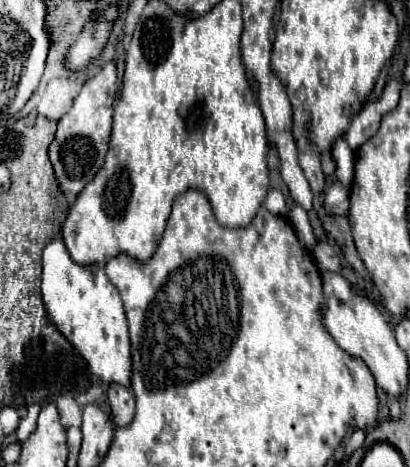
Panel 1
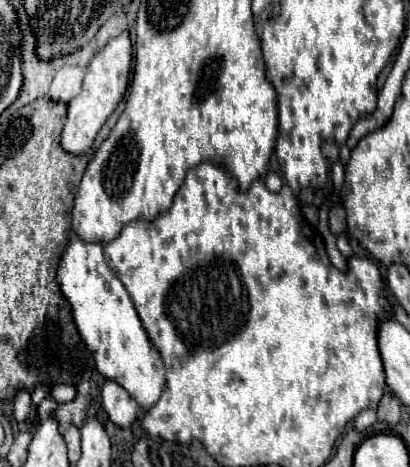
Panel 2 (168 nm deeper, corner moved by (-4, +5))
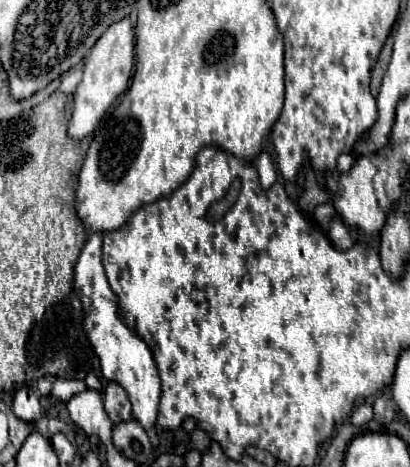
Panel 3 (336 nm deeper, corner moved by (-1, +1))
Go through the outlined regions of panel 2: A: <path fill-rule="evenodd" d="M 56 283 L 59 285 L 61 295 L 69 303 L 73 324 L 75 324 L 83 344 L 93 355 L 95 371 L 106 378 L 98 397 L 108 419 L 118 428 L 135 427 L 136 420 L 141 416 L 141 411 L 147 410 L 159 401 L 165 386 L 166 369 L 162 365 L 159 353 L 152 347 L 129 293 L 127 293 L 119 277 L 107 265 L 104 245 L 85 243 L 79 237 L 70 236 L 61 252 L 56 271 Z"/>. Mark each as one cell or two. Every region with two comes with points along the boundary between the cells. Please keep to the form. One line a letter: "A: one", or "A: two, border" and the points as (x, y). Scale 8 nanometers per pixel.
A: two, border (106, 380), (116, 380), (139, 405), (141, 410)

